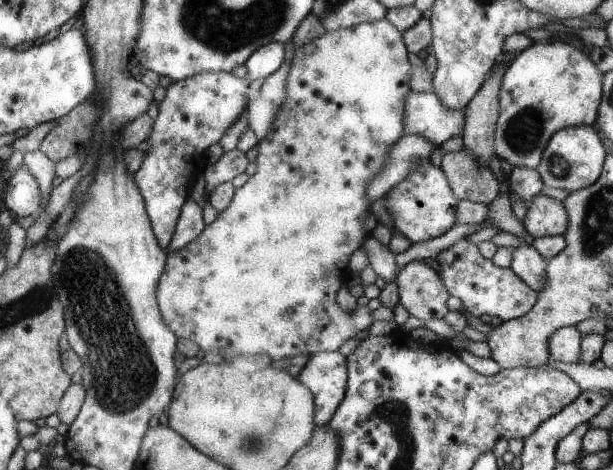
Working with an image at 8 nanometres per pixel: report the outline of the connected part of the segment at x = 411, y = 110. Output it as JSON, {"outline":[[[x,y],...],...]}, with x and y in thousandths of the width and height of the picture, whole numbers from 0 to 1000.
{"outline":[[[669,191],[659,211],[659,283],[687,287],[706,306],[719,306],[757,279],[755,230],[729,230],[706,196]]]}

